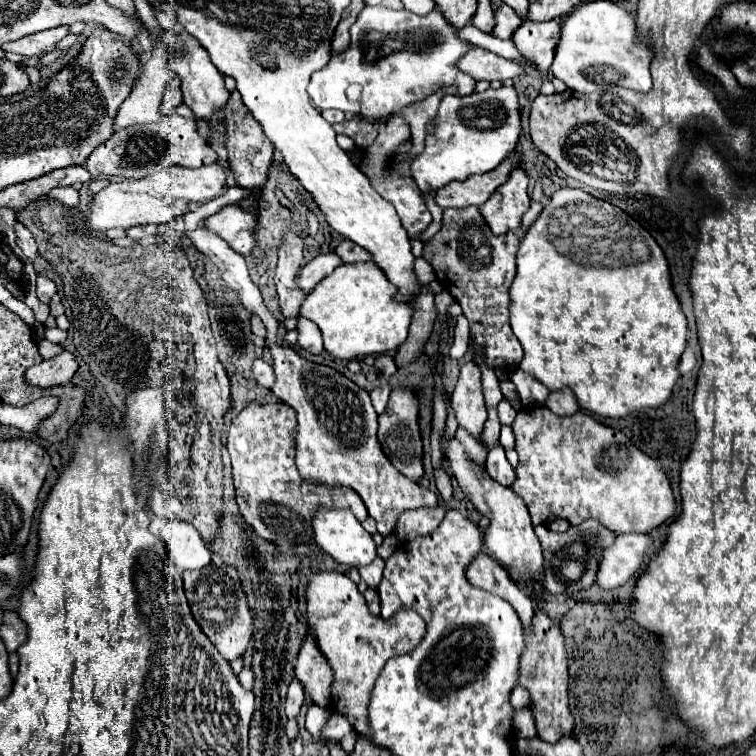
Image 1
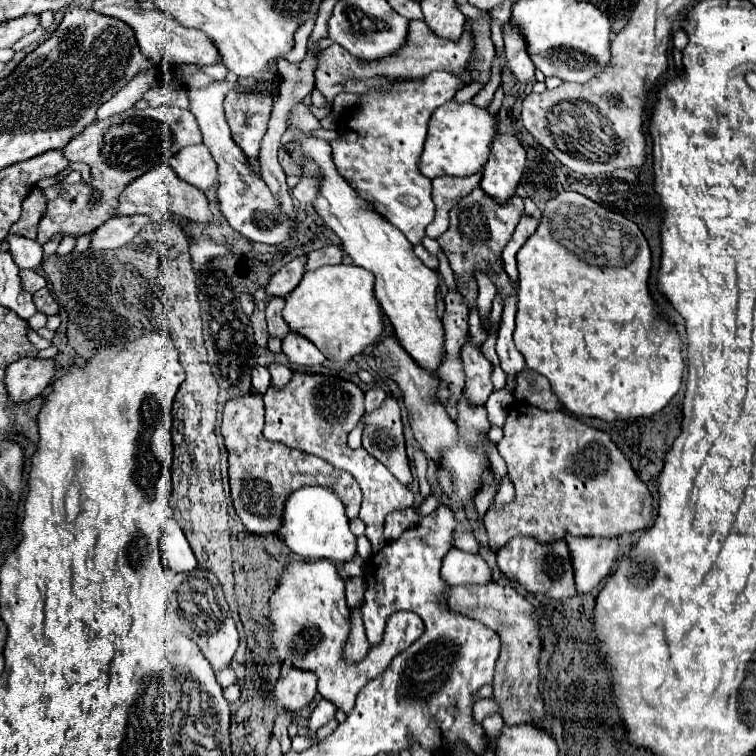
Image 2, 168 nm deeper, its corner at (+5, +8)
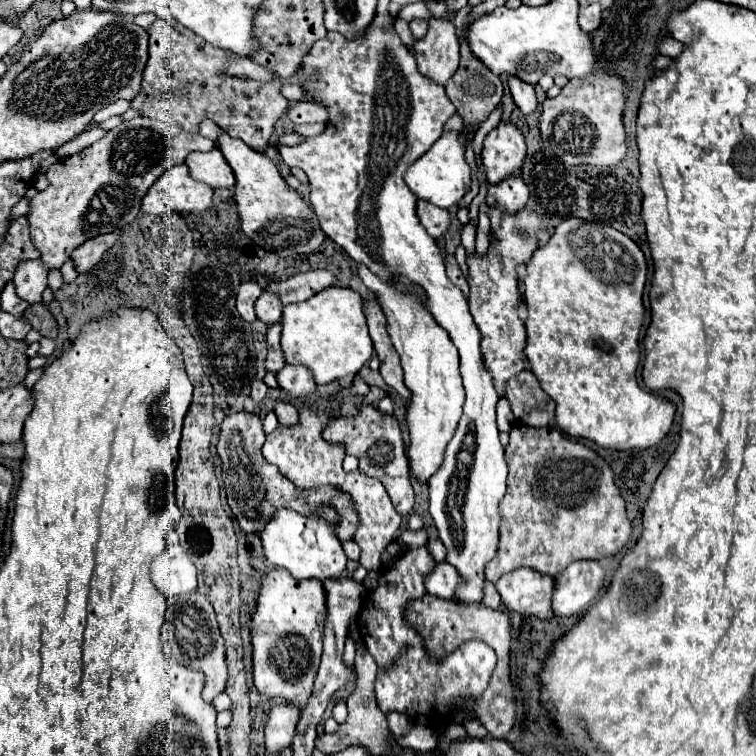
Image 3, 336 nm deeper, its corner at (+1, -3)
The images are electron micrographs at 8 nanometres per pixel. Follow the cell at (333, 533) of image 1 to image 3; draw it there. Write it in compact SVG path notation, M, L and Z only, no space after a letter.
M320 505L312 515L300 515L292 509L278 509L260 533L264 555L270 563L288 569L296 579L330 579L346 571L348 557L336 535L338 511L334 505Z

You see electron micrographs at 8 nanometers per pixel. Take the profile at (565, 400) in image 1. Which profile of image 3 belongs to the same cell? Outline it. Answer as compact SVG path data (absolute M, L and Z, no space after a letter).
M528 369L508 381L506 399L512 405L516 421L522 421L530 427L554 425L556 403L544 393L538 379Z

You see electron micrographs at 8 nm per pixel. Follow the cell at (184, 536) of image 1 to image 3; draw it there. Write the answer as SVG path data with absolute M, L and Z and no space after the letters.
M176 543L152 563L152 581L164 597L186 595L196 589L196 567L186 551Z

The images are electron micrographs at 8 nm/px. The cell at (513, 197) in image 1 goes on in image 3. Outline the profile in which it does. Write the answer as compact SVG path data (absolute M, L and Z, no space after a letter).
M500 123L484 139L482 163L486 167L486 177L490 185L520 175L524 161L526 143L522 133L514 125Z

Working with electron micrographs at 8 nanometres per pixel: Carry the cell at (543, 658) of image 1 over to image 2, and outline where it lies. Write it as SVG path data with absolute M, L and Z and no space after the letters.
M488 582L482 586L450 586L446 592L446 606L452 612L458 612L462 616L482 622L484 626L492 628L500 636L502 650L496 660L492 696L500 708L504 724L508 726L540 724L540 720L544 718L544 700L538 690L540 626L532 604L522 594L518 594L512 586L500 586L496 582Z

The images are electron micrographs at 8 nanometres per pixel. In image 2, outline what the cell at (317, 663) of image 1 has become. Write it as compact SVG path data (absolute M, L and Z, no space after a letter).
M286 668L274 686L278 710L298 712L308 706L318 692L316 684L318 678L312 672L298 672L298 668Z

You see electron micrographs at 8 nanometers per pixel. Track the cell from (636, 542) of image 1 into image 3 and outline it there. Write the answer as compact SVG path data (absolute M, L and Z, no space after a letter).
M572 561L560 575L556 575L556 591L552 599L554 613L560 617L584 613L604 591L604 579L606 569L600 561Z

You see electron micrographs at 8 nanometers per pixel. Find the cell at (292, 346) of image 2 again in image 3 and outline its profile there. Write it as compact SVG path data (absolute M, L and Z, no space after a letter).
M282 367L278 371L278 387L288 393L288 397L308 397L310 393L316 391L314 375L306 371L306 367Z

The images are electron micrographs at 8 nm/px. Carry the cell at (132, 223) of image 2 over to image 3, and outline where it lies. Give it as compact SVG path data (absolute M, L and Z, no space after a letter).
M122 231L106 233L106 235L92 237L92 239L88 239L86 243L82 243L80 247L76 247L74 253L72 253L72 259L74 259L74 263L76 263L76 269L78 269L80 273L92 269L92 267L100 261L102 253L108 251L110 247L114 247L114 245L120 241L120 237L122 237Z

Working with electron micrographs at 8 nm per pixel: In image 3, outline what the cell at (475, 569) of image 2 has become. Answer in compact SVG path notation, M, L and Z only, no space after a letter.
M446 561L436 563L436 569L426 577L426 591L442 599L454 599L454 591L460 585L462 579L458 577L458 571L454 571L454 567L450 567Z

